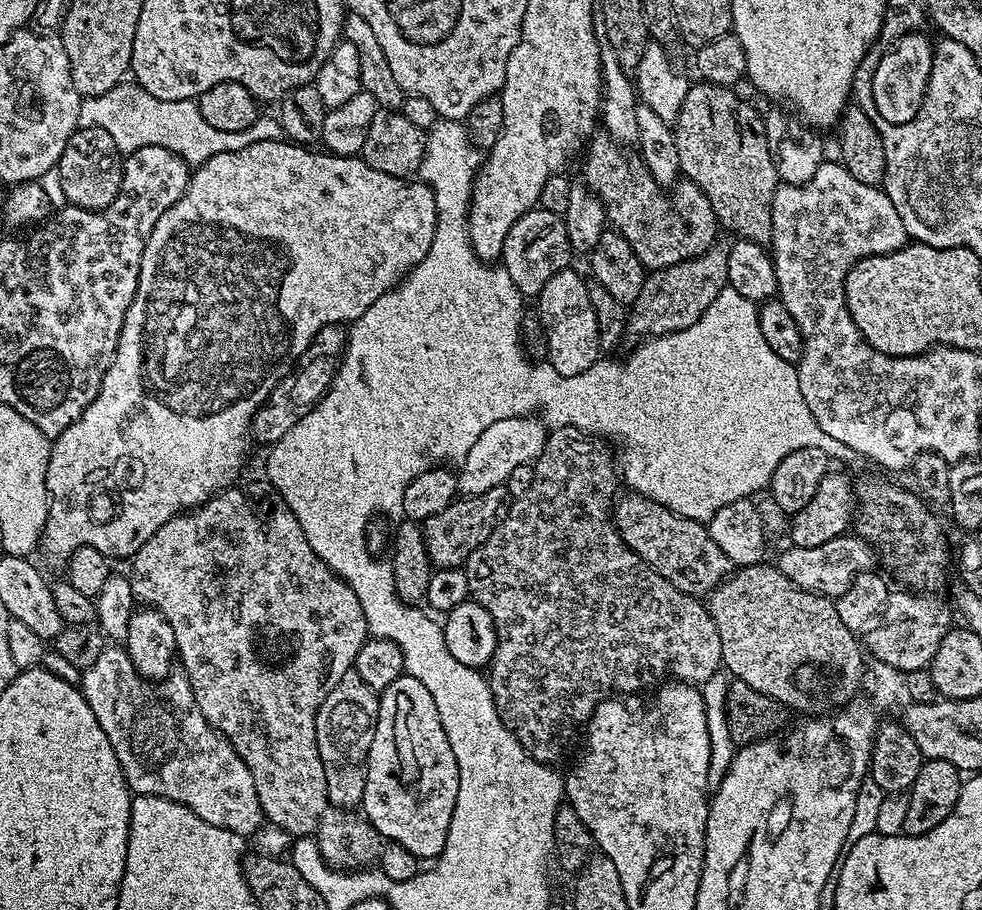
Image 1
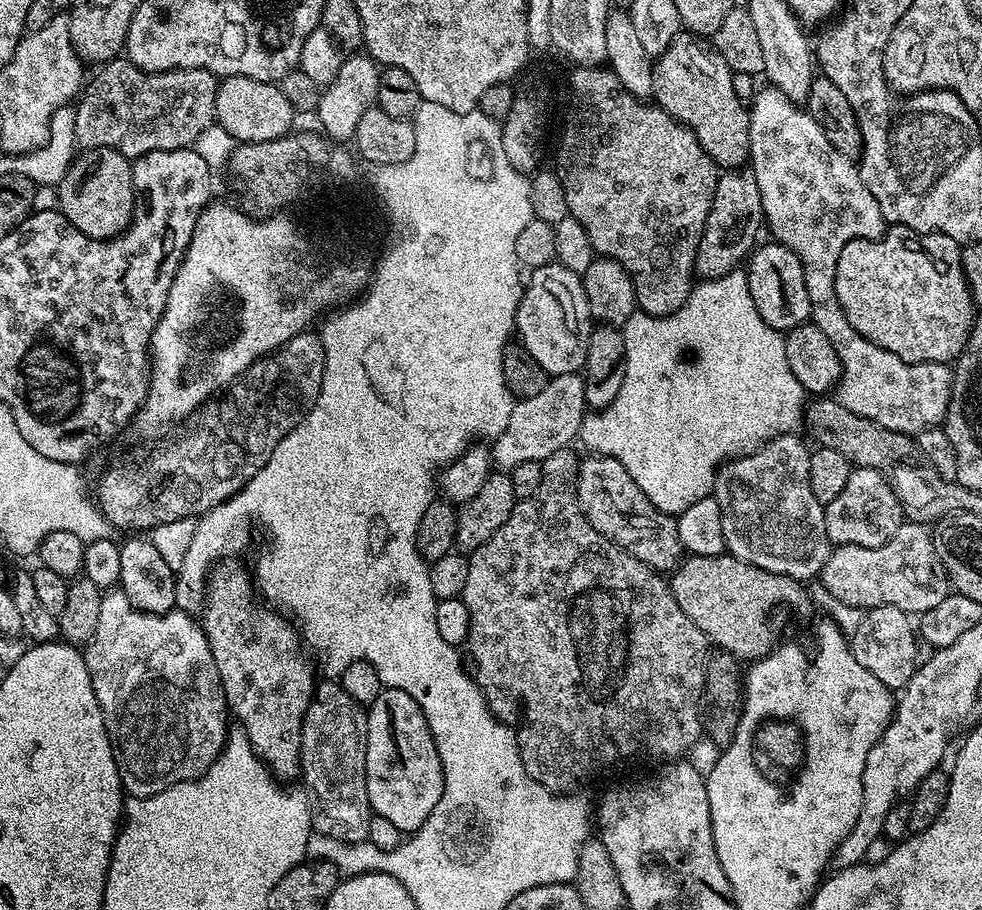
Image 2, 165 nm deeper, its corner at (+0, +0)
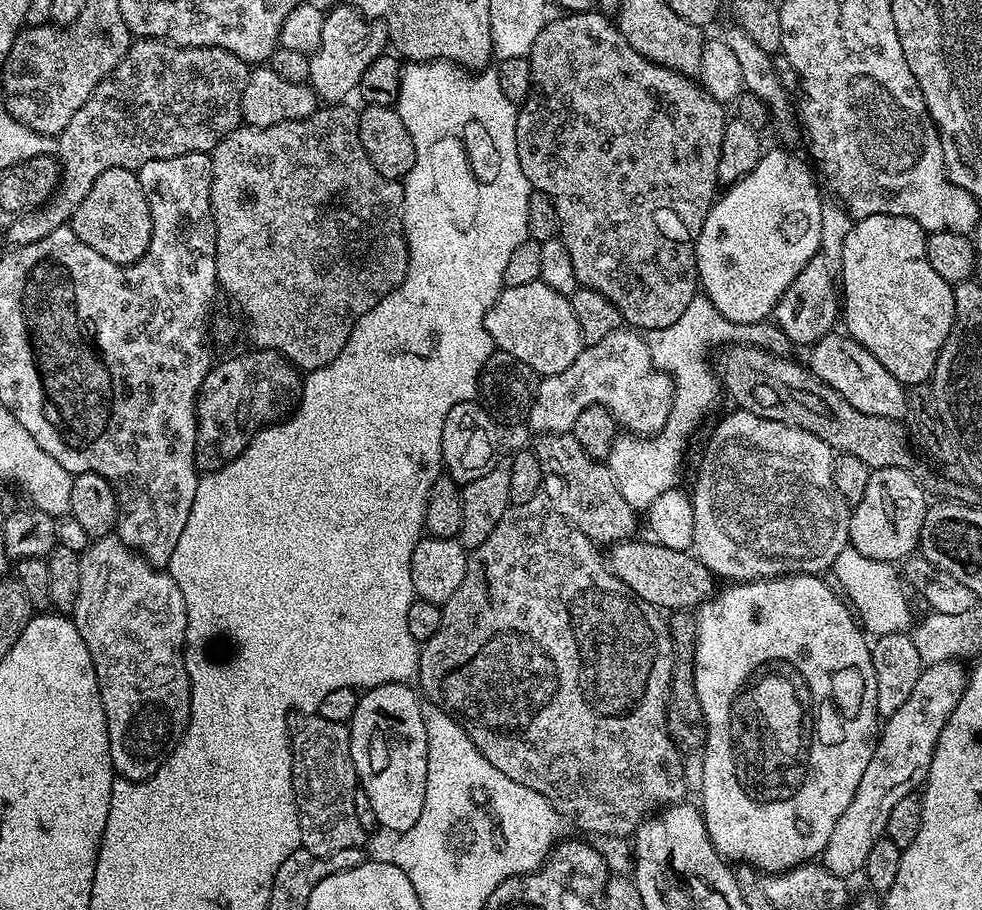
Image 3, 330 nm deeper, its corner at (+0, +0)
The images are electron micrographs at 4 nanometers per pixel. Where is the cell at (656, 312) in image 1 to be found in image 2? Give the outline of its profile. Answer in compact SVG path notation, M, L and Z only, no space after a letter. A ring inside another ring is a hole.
M724 170L717 175L716 189L714 190L714 198L712 199L712 209L706 218L706 226L702 230L702 238L698 242L698 254L696 255L696 271L695 275L703 280L717 280L726 274L737 271L741 267L742 261L751 253L752 249L757 247L758 239L756 235L759 234L760 228L762 232L762 225L764 224L764 211L762 210L762 194L758 194L758 182L754 182L754 174L751 170Z

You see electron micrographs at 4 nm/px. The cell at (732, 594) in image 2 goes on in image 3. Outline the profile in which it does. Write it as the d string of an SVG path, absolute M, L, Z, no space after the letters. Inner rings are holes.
M648 538L640 539L621 540L619 544L611 545L609 552L612 553L607 553L606 556L608 567L626 587L632 589L633 594L639 600L650 602L655 608L661 610L696 610L699 609L701 604L707 604L712 599L718 588L717 577L713 576L711 570L696 555L691 551L670 550L666 546L657 544Z

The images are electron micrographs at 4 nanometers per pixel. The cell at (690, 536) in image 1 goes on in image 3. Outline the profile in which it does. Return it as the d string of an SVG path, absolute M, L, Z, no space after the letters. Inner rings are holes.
M571 432L544 434L537 440L540 441L534 445L534 451L544 471L542 492L545 497L548 495L548 500L552 503L553 510L556 511L553 513L559 519L571 524L572 527L589 536L593 542L600 546L619 544L621 540L631 540L637 535L637 509L632 508L630 502L626 502L626 498L622 498L616 485L616 479L612 477L607 463L587 456L582 450L582 446L578 446L578 438L574 438Z

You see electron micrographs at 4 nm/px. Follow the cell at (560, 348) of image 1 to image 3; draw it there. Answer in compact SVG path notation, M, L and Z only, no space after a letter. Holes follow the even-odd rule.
M539 279L526 282L526 286L504 288L494 306L488 310L484 329L490 334L493 345L499 351L514 354L518 362L526 362L526 366L533 368L542 378L562 374L562 370L566 370L566 366L570 366L570 362L574 362L574 358L578 358L578 354L586 346L582 330L578 326L578 318L574 318L571 299L558 294L558 290L546 286Z

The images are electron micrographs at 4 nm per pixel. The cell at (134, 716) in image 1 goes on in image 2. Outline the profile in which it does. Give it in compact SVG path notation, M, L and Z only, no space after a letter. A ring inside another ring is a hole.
M105 591L94 638L83 653L106 722L120 787L129 797L158 794L178 782L197 780L215 762L228 739L230 709L208 639L189 613L173 610L166 614L146 614L139 612L124 592Z

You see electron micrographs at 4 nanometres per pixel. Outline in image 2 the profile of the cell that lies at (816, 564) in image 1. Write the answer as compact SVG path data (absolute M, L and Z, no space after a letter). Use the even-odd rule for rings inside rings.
M905 522L900 525L900 529L890 537L882 546L877 548L867 548L866 546L850 546L849 544L842 544L833 547L828 553L828 561L824 564L824 568L820 571L818 577L819 583L824 583L824 588L836 600L841 600L844 604L849 604L852 608L860 608L859 610L867 610L870 608L877 608L878 606L898 606L898 610L907 612L909 614L923 614L934 610L934 606L938 606L938 602L942 602L942 598L946 598L950 594L950 585L948 582L948 575L942 566L942 562L936 553L936 541L933 533L929 531L923 524L913 524Z

